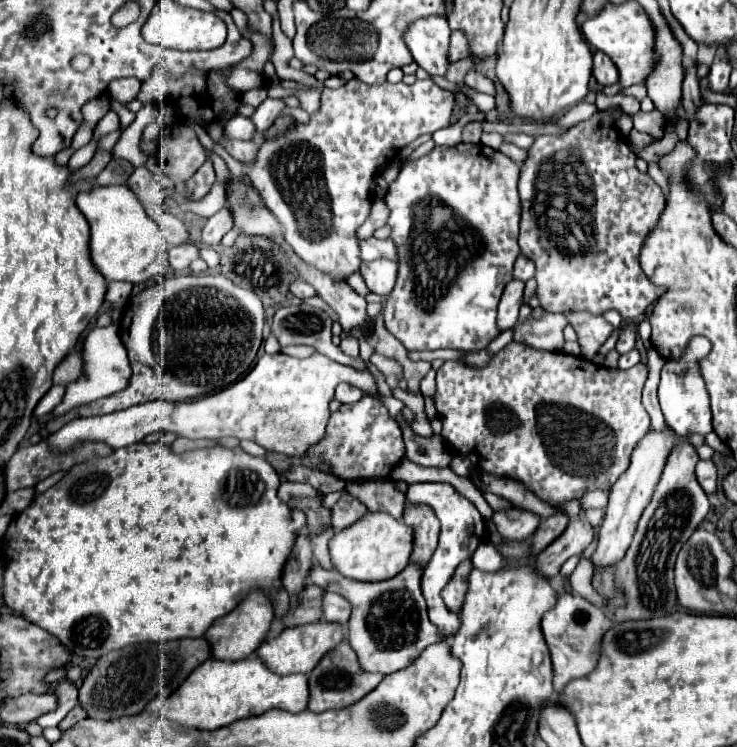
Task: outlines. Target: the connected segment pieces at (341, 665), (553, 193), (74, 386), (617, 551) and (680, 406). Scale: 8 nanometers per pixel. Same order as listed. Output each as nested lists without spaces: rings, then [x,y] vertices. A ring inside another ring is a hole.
[[[340,642],[334,650],[330,650],[326,654],[326,658],[322,658],[318,662],[318,666],[310,672],[308,678],[308,686],[310,686],[310,700],[308,700],[308,710],[312,712],[324,712],[330,708],[346,708],[356,704],[358,700],[362,700],[368,692],[372,692],[380,680],[384,676],[382,674],[372,674],[372,672],[364,672],[358,666],[356,654],[354,650],[348,646],[348,642]]]
[[[598,110],[596,114],[592,114],[588,120],[582,120],[574,126],[570,126],[564,134],[558,136],[538,136],[534,140],[534,144],[528,150],[528,158],[520,168],[520,182],[518,182],[518,192],[520,192],[520,202],[522,202],[522,220],[520,220],[520,254],[526,256],[528,260],[534,262],[536,266],[536,298],[540,302],[540,306],[546,312],[566,312],[566,310],[584,310],[590,314],[602,314],[606,310],[618,310],[620,316],[624,320],[636,320],[638,316],[642,316],[646,312],[646,308],[658,300],[664,290],[660,286],[654,286],[644,270],[640,268],[640,250],[644,246],[644,240],[648,238],[648,234],[658,226],[658,220],[662,216],[662,210],[666,206],[666,200],[662,196],[660,186],[644,172],[640,172],[636,168],[636,154],[630,150],[626,138],[616,130],[614,124],[614,116],[608,110]]]
[[[114,322],[110,326],[104,326],[104,328],[94,326],[86,334],[80,352],[82,352],[82,360],[84,360],[84,364],[82,364],[84,376],[80,376],[76,382],[70,382],[66,386],[66,394],[64,394],[62,402],[50,412],[50,418],[64,416],[66,412],[74,410],[76,406],[90,404],[98,398],[108,398],[108,396],[118,394],[124,388],[128,388],[132,368],[130,368],[130,362],[128,362],[128,356],[126,356],[126,348],[124,348],[124,344],[120,340],[120,334],[118,334],[118,326]]]
[[[648,430],[648,432],[650,434],[646,434],[642,438],[642,442],[636,444],[636,448],[632,452],[630,468],[610,488],[606,516],[604,516],[604,522],[600,526],[600,532],[598,532],[598,546],[596,546],[594,554],[590,556],[590,562],[594,568],[610,568],[610,566],[616,566],[624,558],[624,554],[632,542],[638,518],[640,518],[642,510],[648,506],[648,502],[654,494],[654,488],[658,484],[658,478],[664,470],[666,458],[676,444],[676,434],[672,434],[670,430],[662,430],[662,432]]]
[[[706,336],[690,338],[690,344],[684,348],[682,358],[668,360],[662,368],[658,398],[666,418],[666,424],[678,434],[708,434],[712,430],[712,414],[710,414],[710,400],[704,388],[702,374],[698,370],[698,362],[710,352],[710,340]]]

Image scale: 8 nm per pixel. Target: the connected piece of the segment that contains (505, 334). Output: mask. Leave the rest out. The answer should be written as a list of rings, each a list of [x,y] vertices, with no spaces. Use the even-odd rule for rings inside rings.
[[[510,328],[506,331],[501,332],[494,340],[492,340],[492,342],[490,342],[486,349],[491,353],[496,353],[512,341],[513,328]]]

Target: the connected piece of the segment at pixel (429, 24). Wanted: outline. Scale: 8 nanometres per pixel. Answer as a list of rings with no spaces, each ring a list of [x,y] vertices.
[[[430,16],[422,18],[422,22],[414,22],[404,40],[420,68],[424,68],[432,76],[446,76],[450,66],[450,26],[446,18]]]

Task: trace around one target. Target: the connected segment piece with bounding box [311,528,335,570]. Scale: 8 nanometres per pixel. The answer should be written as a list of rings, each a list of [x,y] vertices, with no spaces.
[[[326,528],[326,530],[323,530],[321,534],[316,535],[311,539],[315,558],[318,560],[321,566],[328,570],[335,570],[335,567],[331,562],[328,549],[329,541],[333,535],[333,529]]]

